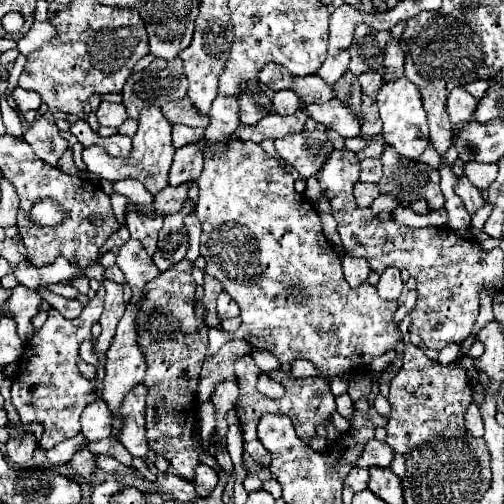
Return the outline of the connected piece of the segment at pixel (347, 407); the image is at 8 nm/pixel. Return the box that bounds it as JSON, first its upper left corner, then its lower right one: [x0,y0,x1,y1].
[336,394,354,422]

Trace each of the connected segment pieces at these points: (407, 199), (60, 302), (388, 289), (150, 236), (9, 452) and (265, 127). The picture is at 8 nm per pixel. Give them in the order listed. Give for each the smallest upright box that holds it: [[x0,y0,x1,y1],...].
[[378,146,444,210],[38,288,82,318],[376,266,402,300],[112,178,164,256],[6,434,36,466],[236,110,308,144]]

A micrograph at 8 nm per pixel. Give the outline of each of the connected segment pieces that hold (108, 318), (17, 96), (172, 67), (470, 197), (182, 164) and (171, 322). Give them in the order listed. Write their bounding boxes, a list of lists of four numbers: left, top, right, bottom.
[[94,280,126,354],[12,86,42,114],[122,58,188,120],[456,178,484,214],[170,146,202,186],[138,212,208,480]]

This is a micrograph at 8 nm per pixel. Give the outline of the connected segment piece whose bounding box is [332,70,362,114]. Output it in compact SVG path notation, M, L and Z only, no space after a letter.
M348 70L346 74L342 74L342 78L332 86L336 90L336 98L340 102L344 102L344 106L348 106L354 114L360 114L360 84L358 78Z

